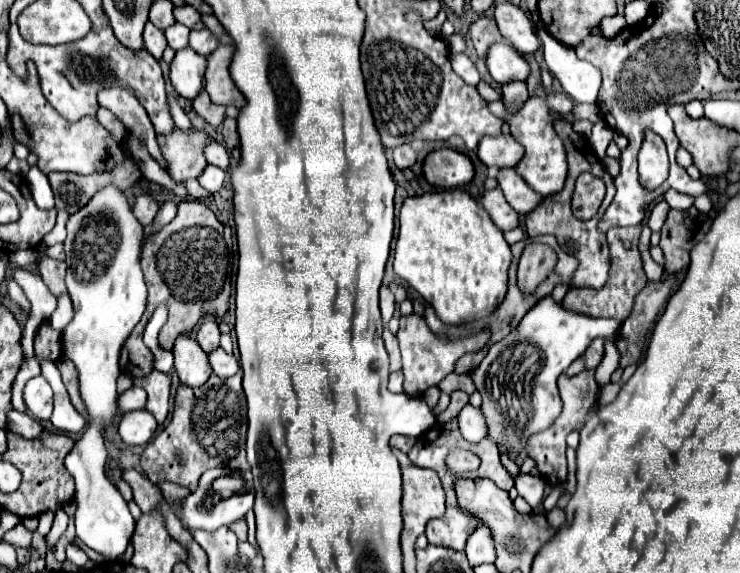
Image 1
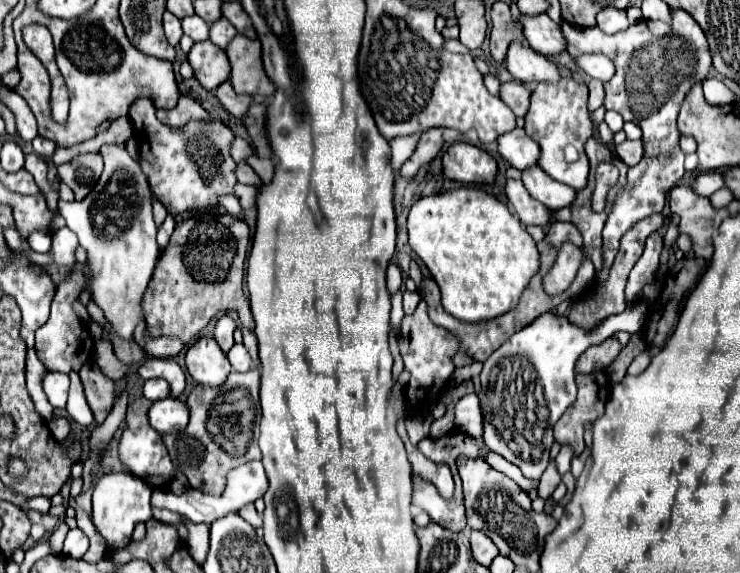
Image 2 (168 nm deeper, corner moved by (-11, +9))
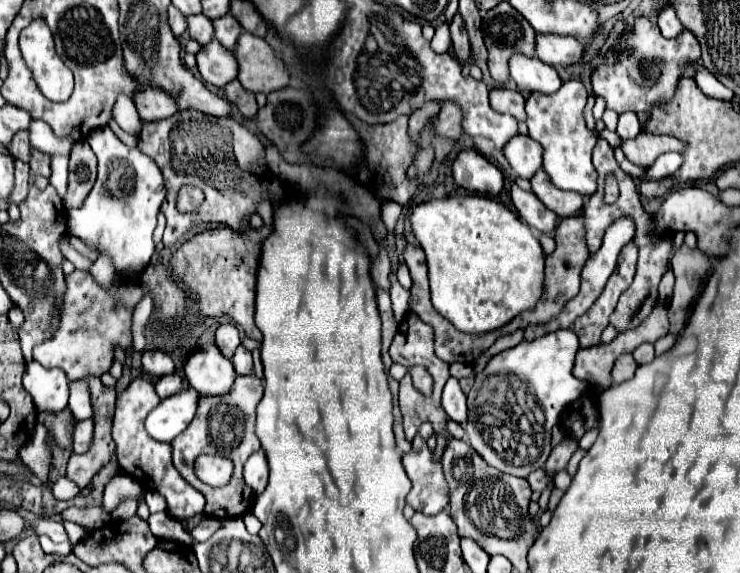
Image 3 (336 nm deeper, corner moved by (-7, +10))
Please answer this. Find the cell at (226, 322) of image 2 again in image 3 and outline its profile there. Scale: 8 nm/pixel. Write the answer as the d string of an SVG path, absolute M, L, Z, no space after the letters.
M221 324L217 328L217 346L219 350L227 356L227 358L233 358L237 346L241 344L241 338L239 338L239 330L235 328L235 324Z

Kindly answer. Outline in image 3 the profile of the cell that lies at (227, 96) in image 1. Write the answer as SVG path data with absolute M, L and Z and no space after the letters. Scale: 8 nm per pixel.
M243 32L233 54L239 62L239 80L247 90L269 94L289 84L283 60L263 38Z

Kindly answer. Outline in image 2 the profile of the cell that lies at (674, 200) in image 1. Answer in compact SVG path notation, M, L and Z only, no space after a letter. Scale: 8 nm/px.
M701 173L691 185L689 185L697 195L709 197L713 191L723 187L723 175L721 173Z

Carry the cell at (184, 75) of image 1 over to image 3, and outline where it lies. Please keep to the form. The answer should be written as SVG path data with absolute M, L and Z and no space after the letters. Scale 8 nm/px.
M217 40L209 42L197 54L197 66L205 82L223 88L227 82L237 78L237 62L233 52L223 48Z

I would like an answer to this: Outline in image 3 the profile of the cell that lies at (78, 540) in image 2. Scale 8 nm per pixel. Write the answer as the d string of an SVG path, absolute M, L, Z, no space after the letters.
M35 518L31 522L31 528L33 528L33 532L37 536L49 536L55 544L67 540L67 534L65 534L63 524L57 522L57 520L53 520L53 518Z

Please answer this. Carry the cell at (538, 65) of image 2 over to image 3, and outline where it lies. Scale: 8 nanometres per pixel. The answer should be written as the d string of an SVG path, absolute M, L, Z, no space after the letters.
M513 54L513 58L509 60L509 66L511 66L511 78L515 80L521 92L553 94L561 86L561 78L557 70L541 62L537 56L527 58L523 54Z

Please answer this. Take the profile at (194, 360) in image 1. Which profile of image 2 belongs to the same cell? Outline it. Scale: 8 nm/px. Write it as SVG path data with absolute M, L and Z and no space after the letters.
M213 337L197 339L187 349L185 365L187 365L189 375L195 379L195 383L205 385L205 387L221 385L231 371L231 365L225 353L219 349Z

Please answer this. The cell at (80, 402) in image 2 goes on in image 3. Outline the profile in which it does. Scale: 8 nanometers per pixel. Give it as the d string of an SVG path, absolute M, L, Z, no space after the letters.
M85 380L71 382L71 396L69 396L69 408L75 416L75 420L85 420L93 416L93 406L91 406L91 394L89 386Z

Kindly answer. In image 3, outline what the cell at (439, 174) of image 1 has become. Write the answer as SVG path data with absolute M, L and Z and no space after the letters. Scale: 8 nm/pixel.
M463 150L453 162L455 184L469 192L495 196L503 188L501 170L475 150Z

